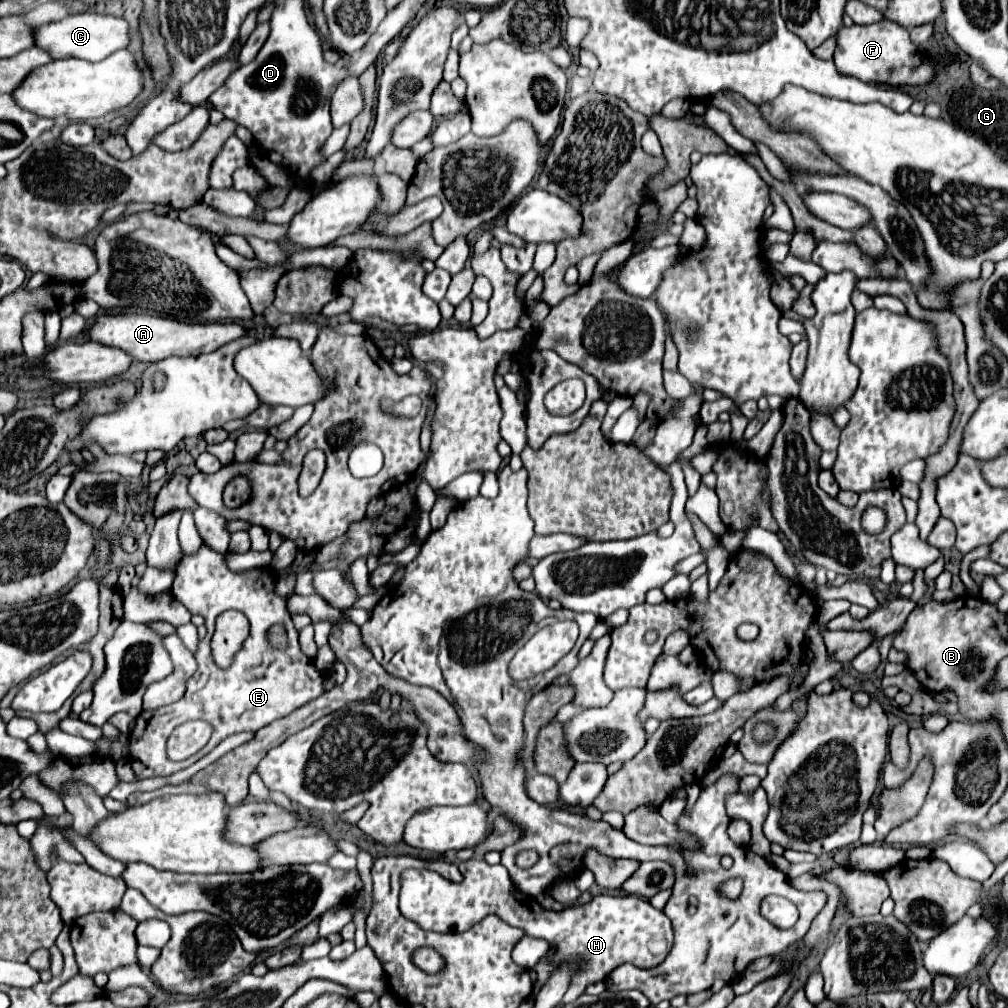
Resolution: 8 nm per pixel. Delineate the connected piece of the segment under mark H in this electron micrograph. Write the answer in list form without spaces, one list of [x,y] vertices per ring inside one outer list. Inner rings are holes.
[[[470,858],[466,862],[458,862],[458,868],[464,876],[460,884],[452,884],[432,870],[404,870],[400,874],[400,912],[424,930],[434,932],[466,932],[488,914],[496,914],[510,926],[524,930],[526,936],[546,940],[550,950],[554,950],[554,956],[544,956],[538,966],[530,968],[530,978],[536,986],[542,986],[562,964],[576,966],[578,970],[574,978],[570,978],[562,1004],[574,1002],[590,984],[600,982],[620,964],[630,962],[634,966],[650,968],[660,964],[670,952],[670,920],[662,910],[652,908],[646,898],[594,896],[592,902],[584,906],[550,912],[542,910],[532,896],[520,892],[510,882],[508,870],[502,864],[490,866],[482,858]]]

